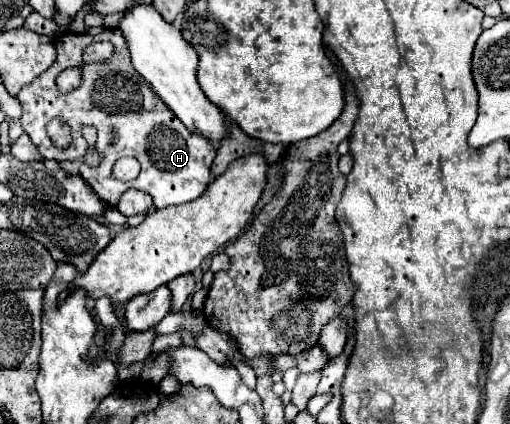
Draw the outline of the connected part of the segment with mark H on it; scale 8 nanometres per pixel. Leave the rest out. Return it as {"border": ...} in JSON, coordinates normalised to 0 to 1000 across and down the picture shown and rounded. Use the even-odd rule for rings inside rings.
{"border":[[[204,68],[196,83],[184,87],[125,78],[110,92],[110,120],[114,120],[110,149],[31,224],[31,233],[43,243],[39,290],[86,375],[110,380],[161,375],[173,347],[161,318],[161,300],[180,295],[192,309],[188,347],[200,361],[200,389],[188,399],[161,389],[157,413],[208,483],[224,488],[235,460],[259,441],[294,455],[306,493],[373,479],[404,450],[408,432],[416,427],[412,394],[424,370],[424,347],[396,318],[369,309],[365,295],[314,238],[314,229],[298,215],[298,205],[263,167],[247,116],[247,97],[231,68]],[[188,97],[216,97],[224,106],[224,130],[204,149],[165,149],[161,144],[165,116]],[[145,153],[161,153],[161,196],[153,210],[122,224],[110,215],[110,172]],[[106,276],[125,281],[141,300],[145,337],[129,356],[110,351],[90,318],[86,300]],[[220,300],[227,300],[224,342],[216,337]],[[235,370],[263,370],[278,389],[275,413],[255,432],[235,432],[216,413],[220,389]]]}

